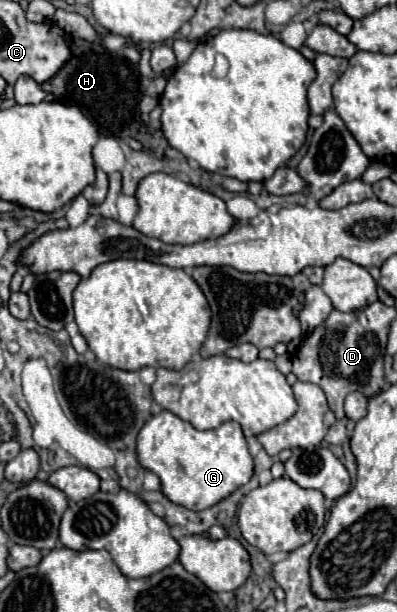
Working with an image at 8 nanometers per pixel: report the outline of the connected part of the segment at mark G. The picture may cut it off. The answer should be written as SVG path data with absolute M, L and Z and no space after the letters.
M162 410L152 416L137 435L136 455L140 464L162 482L164 496L188 510L204 510L230 496L252 478L254 466L240 424L224 422L214 430L196 430L190 422Z

